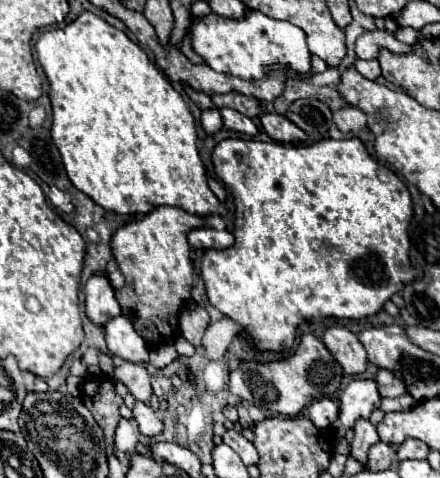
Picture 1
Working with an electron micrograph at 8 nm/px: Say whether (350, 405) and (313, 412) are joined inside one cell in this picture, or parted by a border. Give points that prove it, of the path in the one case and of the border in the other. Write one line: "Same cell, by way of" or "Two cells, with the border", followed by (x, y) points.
Two cells, with the border (329, 430), (330, 425), (333, 424), (333, 422), (337, 420), (337, 418), (339, 417), (340, 399), (338, 397)

